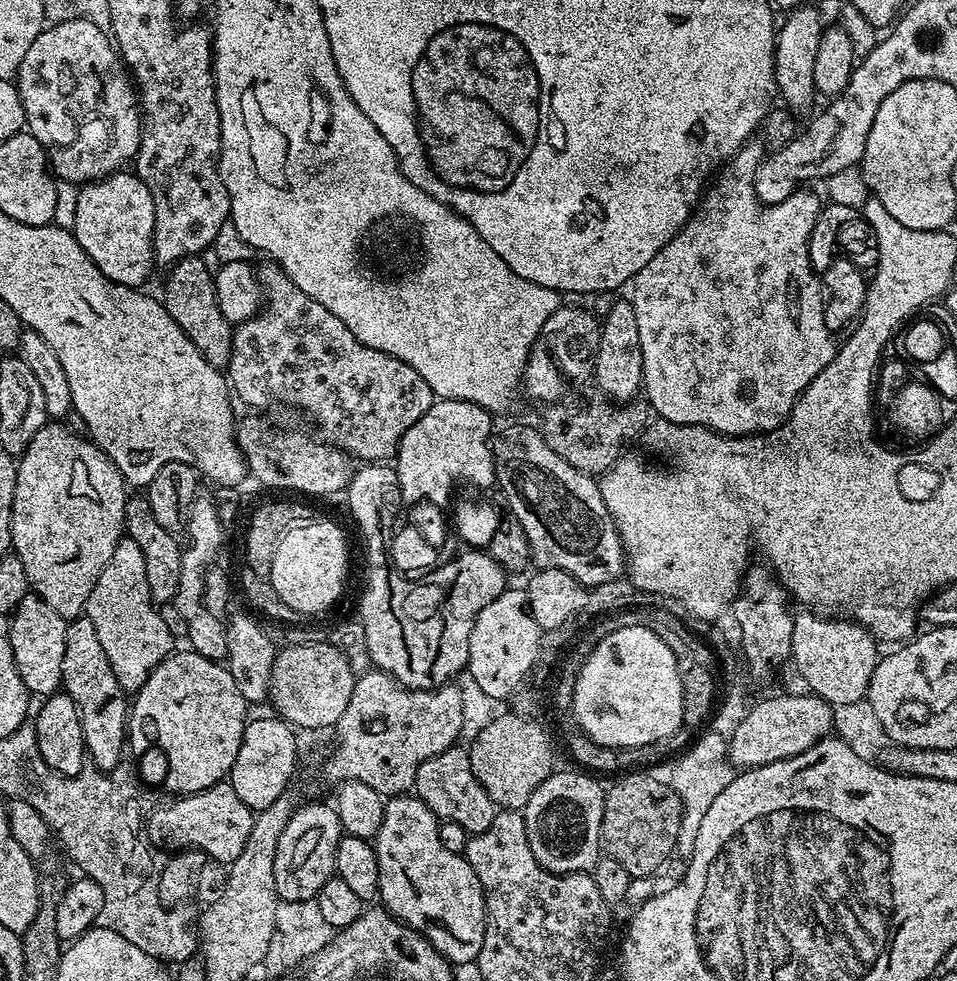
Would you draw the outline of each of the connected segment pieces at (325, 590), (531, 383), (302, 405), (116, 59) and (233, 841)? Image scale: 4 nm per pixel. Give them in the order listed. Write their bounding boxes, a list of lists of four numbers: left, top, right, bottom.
[[267,518,348,618],[522,306,600,402],[226,262,434,462],[14,20,142,186],[146,782,254,866]]

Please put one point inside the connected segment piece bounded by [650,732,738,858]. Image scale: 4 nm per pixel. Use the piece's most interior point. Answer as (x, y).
(698, 774)

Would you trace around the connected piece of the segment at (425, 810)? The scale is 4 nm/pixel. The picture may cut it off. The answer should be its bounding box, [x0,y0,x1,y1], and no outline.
[374,794,484,965]

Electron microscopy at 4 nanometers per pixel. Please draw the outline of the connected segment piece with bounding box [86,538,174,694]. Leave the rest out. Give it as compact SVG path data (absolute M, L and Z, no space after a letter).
M122 538L118 546L114 546L114 555L110 562L106 562L106 570L98 574L98 582L94 582L94 590L90 590L86 615L90 622L94 622L94 630L98 630L98 639L102 641L102 650L106 650L106 659L110 662L110 670L114 670L114 678L118 678L118 686L122 686L126 694L139 692L146 678L150 678L152 671L174 651L172 634L160 617L146 586L146 562L142 559L142 550L138 550L133 540Z

